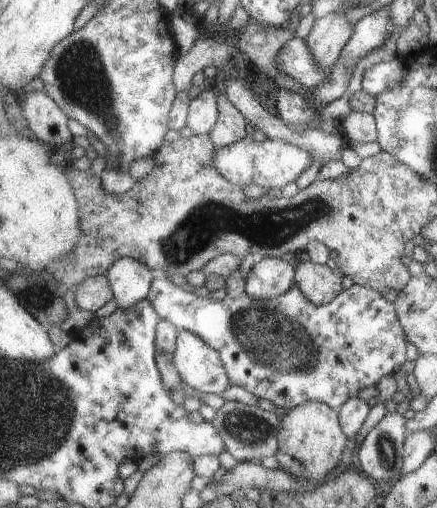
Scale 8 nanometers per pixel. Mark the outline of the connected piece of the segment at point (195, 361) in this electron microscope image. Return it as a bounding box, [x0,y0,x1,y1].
[174,330,232,395]

